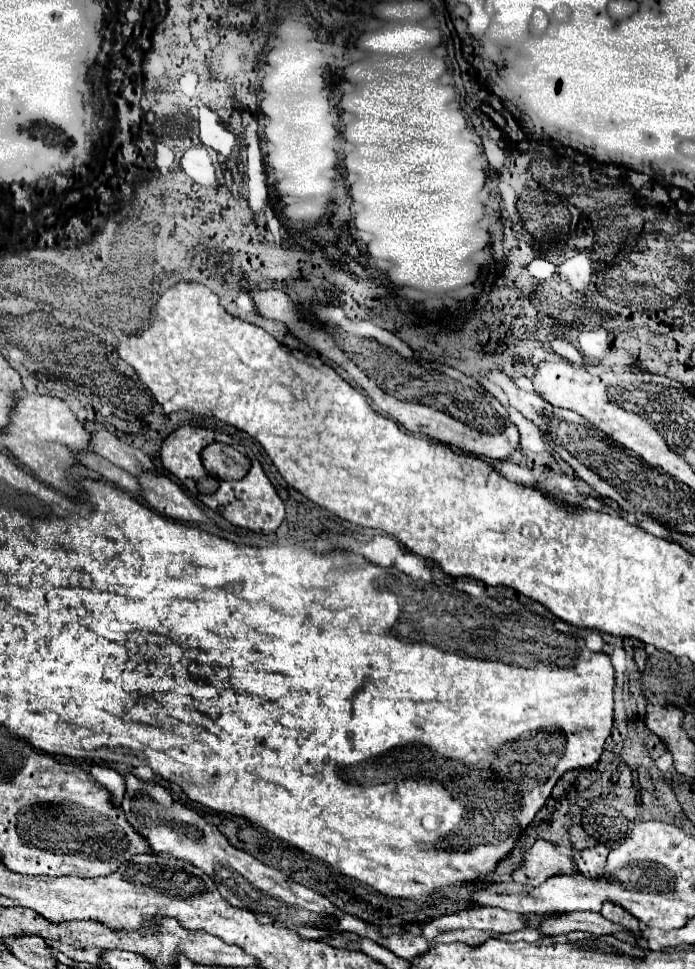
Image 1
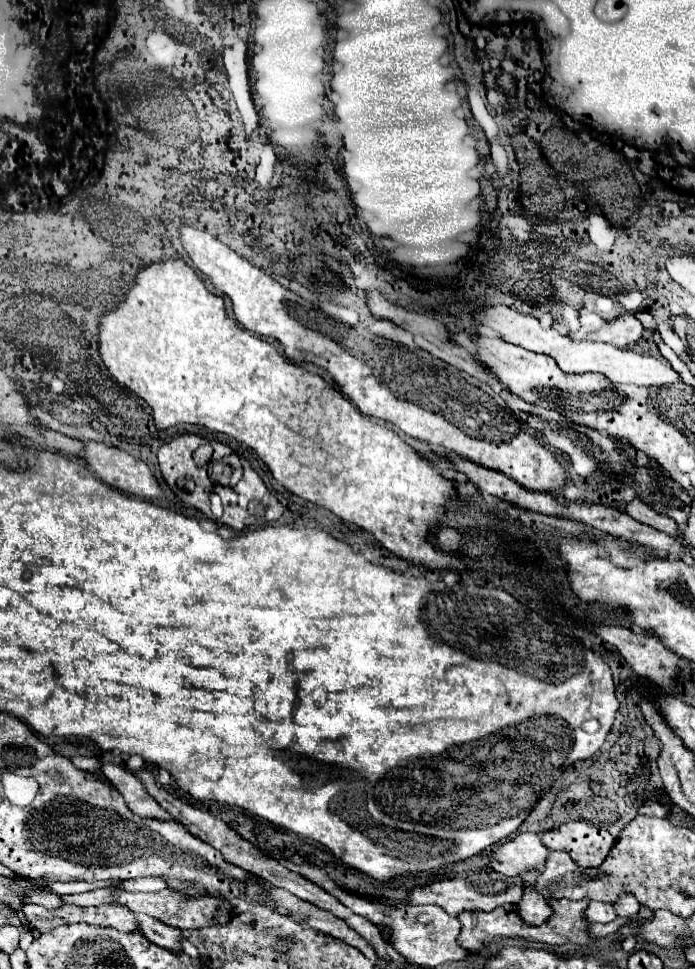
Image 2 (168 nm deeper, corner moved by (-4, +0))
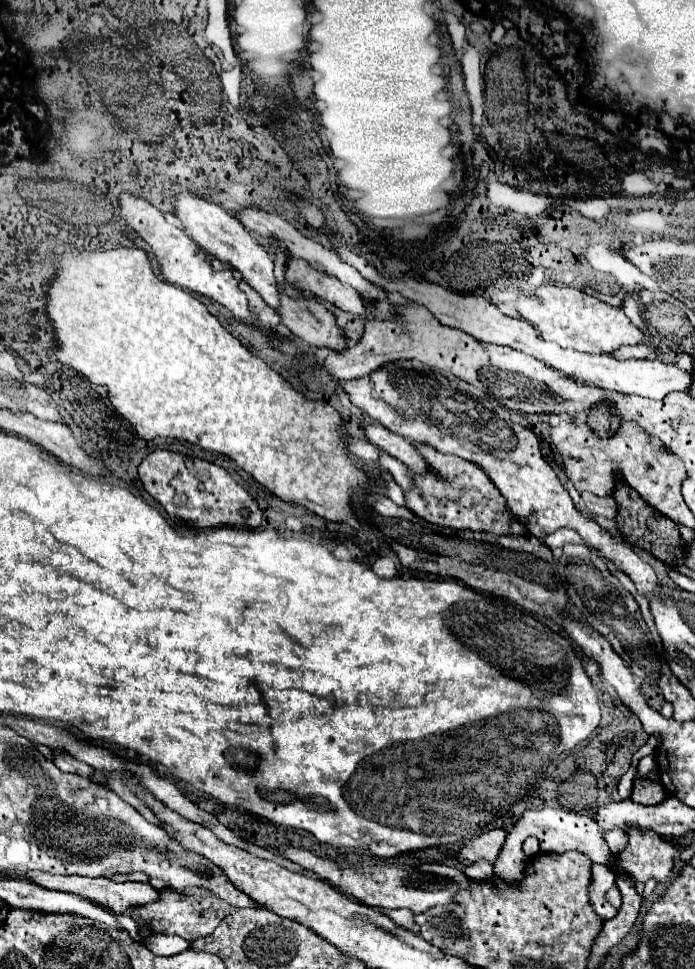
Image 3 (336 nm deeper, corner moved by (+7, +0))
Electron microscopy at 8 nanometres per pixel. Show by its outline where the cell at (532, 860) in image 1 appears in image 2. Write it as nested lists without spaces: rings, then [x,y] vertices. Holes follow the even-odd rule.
[[[519,834],[511,842],[493,852],[489,866],[505,876],[519,876],[523,872],[543,872],[551,850],[543,846],[537,834]]]

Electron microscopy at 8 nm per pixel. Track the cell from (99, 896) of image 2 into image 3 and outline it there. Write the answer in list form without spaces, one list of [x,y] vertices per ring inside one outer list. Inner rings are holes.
[[[184,888],[184,898],[162,890],[160,900],[156,900],[154,904],[134,908],[130,914],[132,914],[132,920],[136,920],[138,924],[148,924],[154,932],[176,934],[188,942],[212,934],[212,894],[206,890],[200,890],[200,888],[196,888],[196,890]]]

